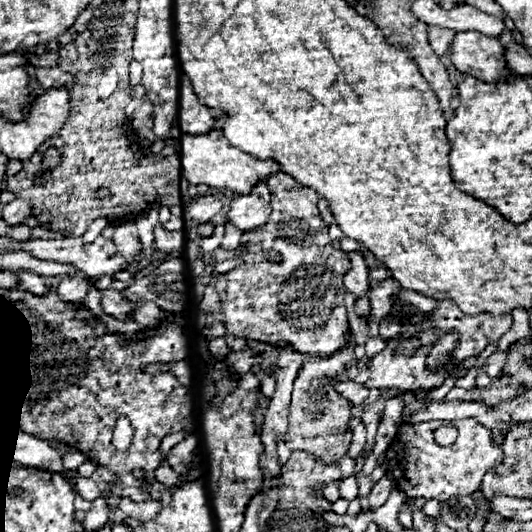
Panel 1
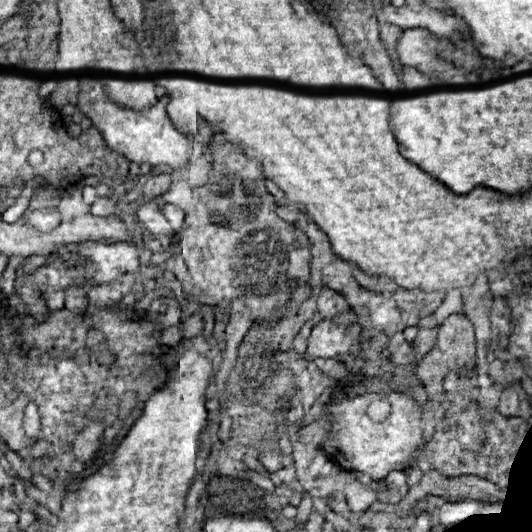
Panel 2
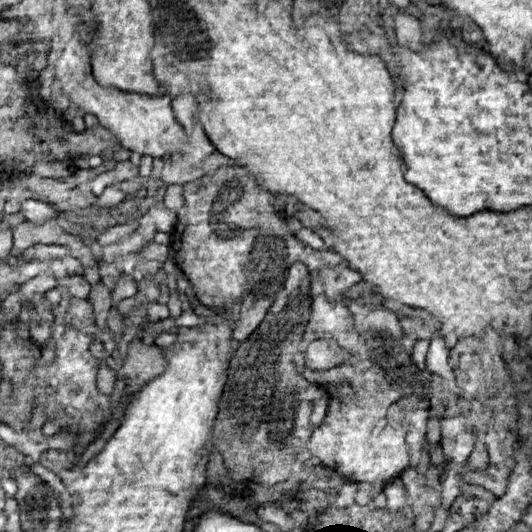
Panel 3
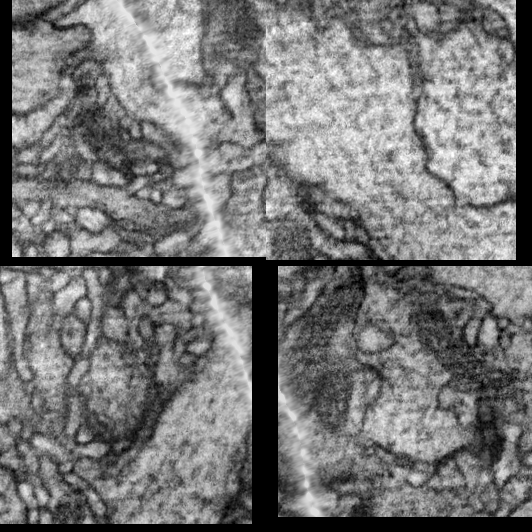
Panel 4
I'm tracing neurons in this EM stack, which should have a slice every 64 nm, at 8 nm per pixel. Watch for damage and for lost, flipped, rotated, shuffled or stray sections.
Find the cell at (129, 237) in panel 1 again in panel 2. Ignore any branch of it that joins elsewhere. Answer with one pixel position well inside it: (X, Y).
(41, 220)

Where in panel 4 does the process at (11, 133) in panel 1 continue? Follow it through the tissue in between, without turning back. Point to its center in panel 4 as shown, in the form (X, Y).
(19, 133)

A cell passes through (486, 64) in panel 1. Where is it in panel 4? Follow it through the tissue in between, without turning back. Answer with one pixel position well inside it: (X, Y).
(424, 11)

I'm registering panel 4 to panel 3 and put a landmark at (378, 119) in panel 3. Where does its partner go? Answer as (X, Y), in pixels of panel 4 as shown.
(400, 109)

